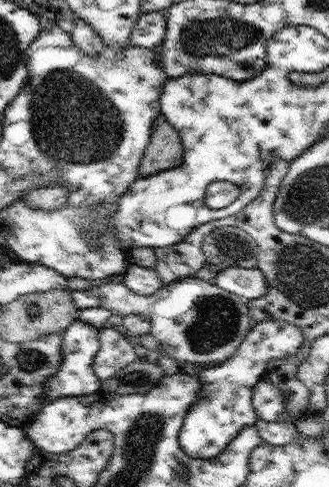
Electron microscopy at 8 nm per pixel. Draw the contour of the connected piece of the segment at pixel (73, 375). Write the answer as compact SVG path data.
M75 319L67 327L63 333L62 362L58 372L46 381L44 400L40 403L41 406L51 403L59 397L89 395L101 389L101 381L93 369L93 362L100 348L99 332L97 327L80 319Z

